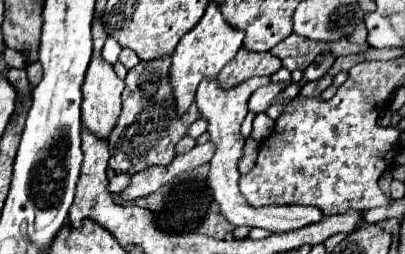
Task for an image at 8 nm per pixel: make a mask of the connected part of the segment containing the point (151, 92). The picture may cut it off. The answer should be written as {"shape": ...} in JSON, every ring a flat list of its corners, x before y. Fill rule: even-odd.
{"shape":[[162,57,156,61,140,61,132,71,128,71,126,77,126,87,122,91,122,113,120,119,114,127,114,131,108,137,110,145,110,161,108,167,114,169,116,173,136,173,142,171,150,165,166,165,174,159,174,145,186,135,186,127,198,119,198,111,192,105,182,119,174,115,174,99,170,99,170,83,168,83,168,69,170,69,170,57]]}

